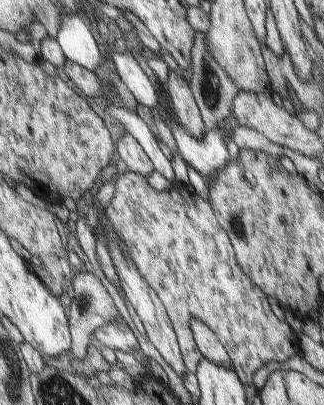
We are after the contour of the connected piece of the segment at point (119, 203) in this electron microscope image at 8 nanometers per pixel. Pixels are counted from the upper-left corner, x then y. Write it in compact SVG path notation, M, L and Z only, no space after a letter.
M126 171L124 174L117 175L113 197L107 204L103 216L105 216L105 224L109 224L113 232L117 232L117 236L123 240L137 272L151 286L166 308L181 351L185 372L195 374L197 363L202 358L189 328L189 324L195 319L212 329L221 344L228 349L229 365L236 370L245 385L249 385L252 383L253 374L261 366L265 366L268 362L287 362L291 356L299 355L299 340L295 340L287 323L281 324L273 316L273 312L269 310L269 304L265 302L265 292L257 288L257 285L245 276L244 270L237 264L230 240L225 230L219 226L210 204L199 197L197 206L203 210L203 216L199 216L199 212L189 216L185 212L187 224L183 226L181 222L181 226L177 226L179 224L177 214L181 214L177 210L181 208L177 208L177 202L169 196L169 192L155 192L153 188L149 188L143 176Z

